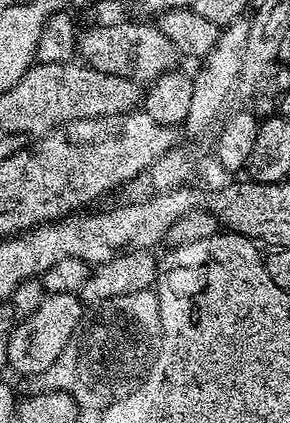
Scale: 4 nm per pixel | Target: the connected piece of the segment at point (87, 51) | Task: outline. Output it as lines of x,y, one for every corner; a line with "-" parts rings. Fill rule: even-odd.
130,20
131,22
113,22
110,26
93,26
90,30
82,29
80,31
77,48
79,58
82,63
99,72
107,72
111,76
123,76
132,82
148,84
155,81
160,74
166,74
167,71
174,69
178,65
179,55
175,44
163,36
160,25
151,25
145,20

